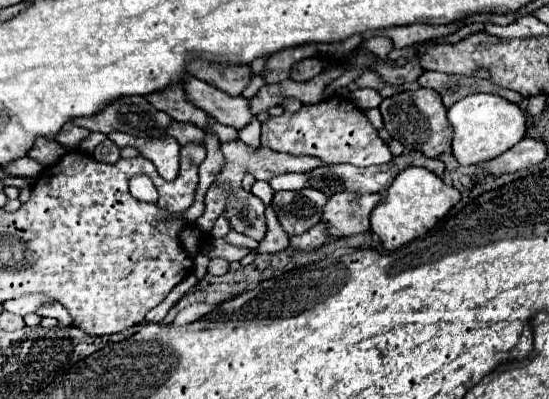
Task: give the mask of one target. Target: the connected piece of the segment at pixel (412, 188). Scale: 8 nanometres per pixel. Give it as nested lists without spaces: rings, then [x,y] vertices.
[[[408,167],[388,187],[388,197],[372,211],[372,231],[380,237],[384,249],[394,251],[404,243],[426,235],[458,201],[460,191],[456,187],[446,185],[438,175],[432,175],[432,171],[424,167]]]

